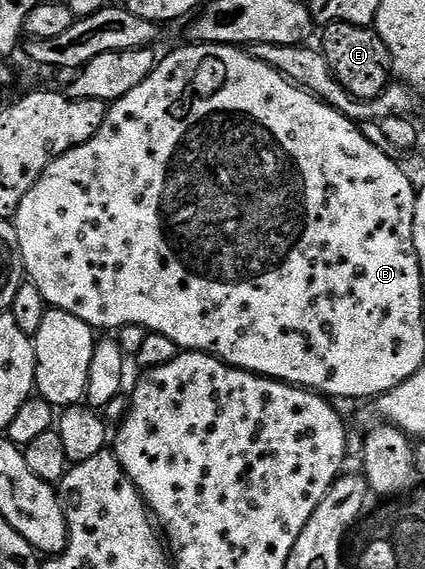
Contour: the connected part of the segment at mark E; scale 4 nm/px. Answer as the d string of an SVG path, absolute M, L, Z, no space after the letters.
M336 22L325 25L321 29L322 44L320 51L326 58L331 74L357 100L374 100L386 85L391 83L392 69L388 46L384 46L384 38L375 32L373 27L365 28L348 22Z

